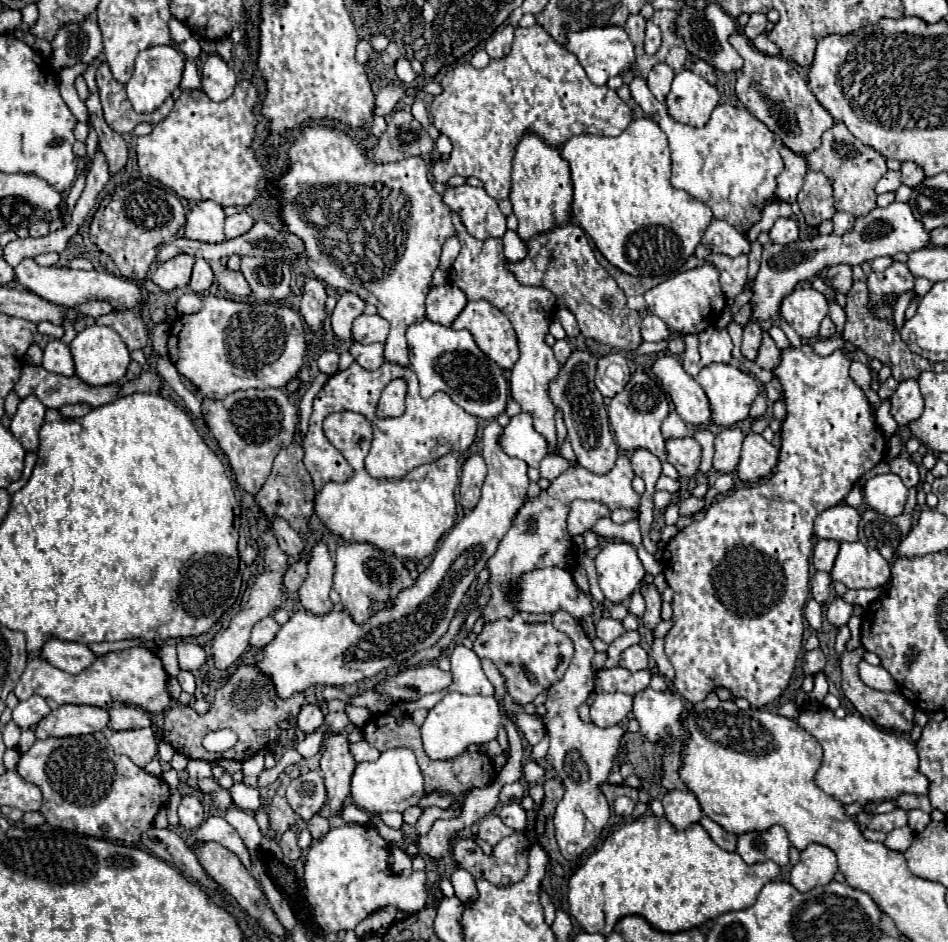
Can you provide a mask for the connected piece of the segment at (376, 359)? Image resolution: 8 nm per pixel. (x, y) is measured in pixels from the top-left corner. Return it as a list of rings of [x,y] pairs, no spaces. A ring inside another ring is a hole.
[[[352,341],[352,347],[350,347],[350,355],[354,357],[354,361],[366,369],[366,371],[372,371],[372,369],[378,369],[384,359],[382,359],[382,351],[384,351],[384,345],[382,343],[372,343],[372,345],[362,345],[358,341]]]

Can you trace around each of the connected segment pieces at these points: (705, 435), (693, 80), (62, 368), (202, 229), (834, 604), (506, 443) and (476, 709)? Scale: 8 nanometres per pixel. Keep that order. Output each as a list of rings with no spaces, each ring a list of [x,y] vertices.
[[[698,429],[694,433],[694,439],[698,443],[702,443],[702,465],[700,465],[700,471],[708,473],[712,469],[712,453],[714,453],[712,443],[714,443],[714,435],[712,435],[710,429]]]
[[[684,69],[676,73],[672,89],[666,95],[666,107],[674,121],[700,127],[708,123],[712,109],[720,103],[720,93],[700,75]]]
[[[50,341],[44,349],[42,367],[52,373],[58,373],[58,375],[72,377],[74,375],[74,361],[72,361],[70,347],[64,345],[62,341]]]
[[[198,201],[186,217],[186,237],[204,243],[226,241],[224,221],[224,209],[216,201]]]
[[[834,597],[826,607],[826,617],[832,625],[840,627],[840,625],[848,623],[848,619],[852,617],[852,611],[854,611],[854,607],[850,603],[846,603],[842,597]]]
[[[518,413],[504,427],[502,449],[510,457],[526,461],[530,467],[538,467],[542,457],[548,453],[548,445],[540,433],[532,427],[532,417],[528,413]]]
[[[448,693],[434,709],[430,709],[422,731],[424,751],[430,759],[452,759],[460,755],[468,745],[482,745],[486,741],[496,739],[500,727],[500,711],[494,697],[484,695],[462,695],[462,693]]]

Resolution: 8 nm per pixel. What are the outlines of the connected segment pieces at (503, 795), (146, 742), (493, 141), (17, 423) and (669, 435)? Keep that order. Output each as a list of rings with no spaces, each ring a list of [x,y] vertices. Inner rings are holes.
[[[512,783],[512,785],[504,785],[500,789],[500,803],[512,803],[512,801],[520,801],[524,795],[524,787],[520,783]]]
[[[150,727],[134,731],[110,731],[108,743],[114,753],[130,757],[138,767],[144,767],[156,757],[156,735]]]
[[[540,25],[530,29],[516,27],[512,51],[506,57],[490,61],[486,69],[474,69],[470,63],[458,65],[444,75],[442,87],[444,91],[436,95],[430,105],[432,125],[452,141],[454,151],[448,161],[440,161],[432,167],[432,175],[438,183],[446,183],[452,175],[478,177],[484,183],[486,193],[496,201],[508,199],[510,195],[510,165],[516,153],[516,145],[524,133],[534,133],[546,145],[560,147],[572,135],[580,133],[608,137],[620,135],[632,121],[632,109],[616,95],[616,91],[608,89],[608,85],[594,85],[586,77],[586,71],[578,59],[560,43],[556,43]]]
[[[28,395],[20,401],[18,411],[12,417],[10,431],[26,451],[38,449],[38,431],[44,425],[44,413],[46,407],[34,395]]]
[[[672,411],[664,423],[662,423],[662,435],[666,439],[676,439],[676,437],[688,437],[690,435],[690,429],[688,425],[680,419],[680,415],[676,411]]]

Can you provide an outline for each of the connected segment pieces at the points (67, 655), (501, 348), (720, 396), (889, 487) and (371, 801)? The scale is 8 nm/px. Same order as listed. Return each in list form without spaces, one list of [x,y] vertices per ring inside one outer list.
[[[50,639],[42,647],[42,657],[52,663],[54,667],[66,671],[66,673],[82,673],[96,661],[96,653],[90,651],[88,645],[76,643],[76,641],[60,641],[60,639]]]
[[[484,299],[468,301],[452,329],[468,329],[476,345],[504,371],[510,371],[518,361],[518,337],[510,319]]]
[[[712,363],[712,365],[704,367],[696,375],[696,381],[700,383],[704,393],[708,395],[708,401],[710,401],[716,425],[730,427],[730,425],[738,423],[738,421],[748,419],[750,405],[752,405],[754,397],[758,395],[758,383],[756,383],[756,379],[752,375],[746,375],[738,367],[732,367],[728,363]]]
[[[896,473],[876,475],[876,477],[868,479],[868,483],[864,485],[866,503],[874,511],[878,511],[886,517],[900,515],[904,511],[906,497],[908,497],[908,489],[902,483],[902,479],[896,477]]]
[[[404,747],[386,749],[372,763],[358,763],[352,775],[352,799],[358,807],[362,807],[368,813],[382,813],[382,811],[404,813],[408,807],[418,805],[418,801],[424,795],[426,795],[424,777],[416,763],[416,755]]]

